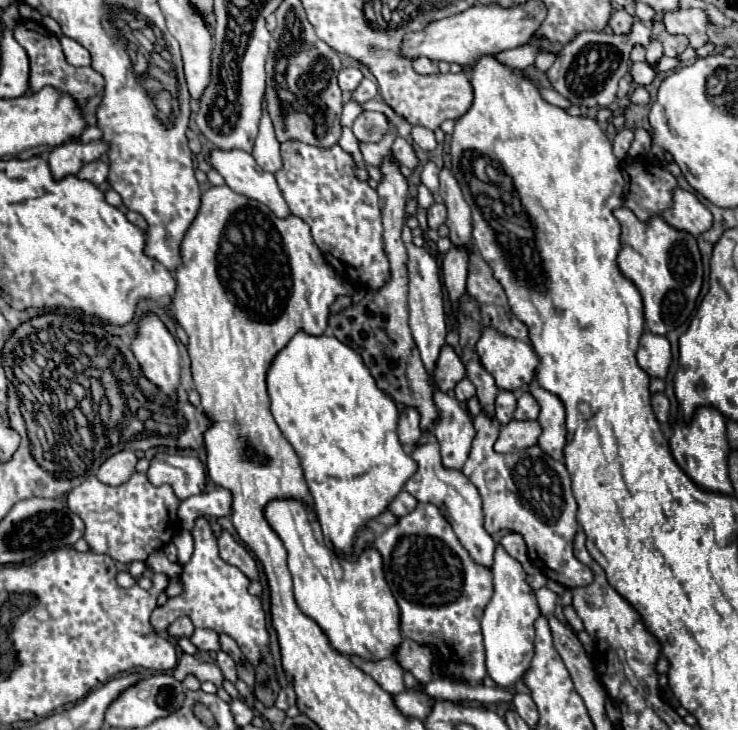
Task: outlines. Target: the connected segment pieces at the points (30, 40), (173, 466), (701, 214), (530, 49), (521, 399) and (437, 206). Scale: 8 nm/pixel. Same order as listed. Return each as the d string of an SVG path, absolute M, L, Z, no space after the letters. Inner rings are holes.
M22 20L14 28L14 38L28 52L28 58L30 58L30 90L38 92L44 86L56 86L56 88L62 88L62 90L74 94L74 100L78 104L84 104L90 96L96 96L98 92L102 92L104 78L90 66L86 66L86 68L70 66L62 54L58 38L54 34L50 34L42 24L32 22L32 20Z
M158 454L150 460L146 474L154 486L170 484L180 500L202 494L206 488L206 468L196 456Z
M676 188L674 204L662 214L662 218L676 230L686 230L688 234L704 234L712 226L710 210L688 190Z
M524 44L524 46L518 46L514 50L504 50L500 52L498 60L512 66L514 70L526 70L528 66L534 66L534 58L536 58L536 52L538 52L538 46L534 44Z
M522 392L518 394L518 406L514 412L516 420L536 420L538 418L538 402L530 396L530 392Z
M434 202L428 208L428 226L430 228L438 228L444 222L446 222L446 206L440 204L440 202Z

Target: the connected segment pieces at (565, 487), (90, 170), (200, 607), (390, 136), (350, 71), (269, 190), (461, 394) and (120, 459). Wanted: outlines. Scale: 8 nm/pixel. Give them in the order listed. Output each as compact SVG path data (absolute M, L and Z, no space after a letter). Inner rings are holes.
M478 414L474 418L474 428L476 438L472 442L472 450L462 472L482 496L486 532L496 534L508 528L516 530L526 540L530 562L544 576L556 580L568 590L590 584L594 580L592 570L580 560L576 560L572 554L572 542L578 530L578 504L572 496L570 474L564 462L550 458L540 446L532 446L514 454L494 452L492 446L498 438L496 418Z
M94 160L94 162L88 162L80 172L78 172L78 178L84 178L84 180L90 180L92 184L100 186L108 176L108 162L104 160Z
M198 518L192 530L194 538L194 554L190 562L182 566L182 592L174 598L168 598L164 606L158 606L152 612L152 626L156 632L164 632L174 620L188 616L194 628L210 628L218 634L228 634L236 640L242 654L250 664L258 664L262 646L268 644L268 630L266 630L266 612L258 596L248 592L250 580L236 568L224 562L218 554L216 536L206 518Z
M392 128L378 143L360 142L359 148L364 161L369 165L379 167L384 156L387 156L391 153L391 147L396 136L397 132Z
M344 68L338 74L338 84L342 88L342 92L354 92L358 88L358 84L362 82L362 72L358 68Z
M212 148L208 152L208 162L224 176L226 184L234 192L266 204L280 218L290 214L274 174L262 170L248 152Z
M462 378L462 382L458 382L458 386L454 388L454 392L456 392L456 398L460 402L466 402L472 396L476 396L476 388L474 388L474 384L468 378Z
M122 450L114 456L110 456L96 472L98 480L104 482L104 484L110 484L110 486L118 486L122 482L126 482L130 478L130 474L134 474L134 468L136 468L136 454L130 452L130 450Z

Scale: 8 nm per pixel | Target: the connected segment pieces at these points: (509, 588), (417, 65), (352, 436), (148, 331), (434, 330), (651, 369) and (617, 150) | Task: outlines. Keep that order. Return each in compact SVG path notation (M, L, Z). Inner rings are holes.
M500 542L496 544L492 574L494 574L494 594L482 616L486 668L488 668L488 676L498 686L510 688L530 668L530 660L534 656L534 636L536 636L534 622L540 616L540 608L534 598L534 590L526 580L528 574L524 572L522 564L516 558L512 558Z
M414 58L414 70L418 74L434 74L438 72L438 62L430 62L430 58Z
M298 330L274 356L266 374L266 384L272 400L272 416L302 460L304 478L314 500L322 534L330 538L338 550L350 552L358 528L384 512L416 470L416 462L404 452L396 436L398 408L386 392L378 390L358 352L338 342L334 336L312 336L304 330Z
M146 312L140 318L140 322L138 322L138 334L132 340L132 352L134 352L136 360L140 362L144 376L150 382L154 382L162 392L166 392L168 396L174 398L176 390L178 390L178 378L180 378L178 344L174 340L174 336L170 334L170 330L166 328L166 324L154 312Z
M407 225L402 229L402 242L408 250L408 278L410 278L410 290L408 290L408 310L410 310L410 328L414 334L414 340L420 348L422 362L428 372L432 372L440 348L444 346L448 328L446 328L446 314L444 314L444 302L442 302L442 282L440 282L440 268L436 258L430 254L428 248L418 248L412 242L412 230Z
M644 332L640 338L638 348L638 366L650 376L650 378L666 378L670 368L670 342L666 336L658 336L652 332Z
M626 128L626 130L620 130L612 142L612 148L614 148L614 156L618 160L624 160L628 150L630 150L630 144L632 144L632 130Z

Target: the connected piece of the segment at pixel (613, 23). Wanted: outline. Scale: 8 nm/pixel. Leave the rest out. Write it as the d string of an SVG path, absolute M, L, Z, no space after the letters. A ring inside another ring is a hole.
M622 8L622 10L612 12L608 26L612 28L612 32L614 32L614 34L626 34L626 32L630 32L632 22L634 22L634 16L630 16L630 14Z

